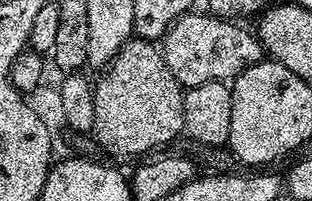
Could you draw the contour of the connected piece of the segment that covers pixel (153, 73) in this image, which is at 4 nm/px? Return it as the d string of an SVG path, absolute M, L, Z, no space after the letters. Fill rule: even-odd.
M133 36L129 41L127 41L124 44L124 46L122 46L120 48L120 50L118 51L118 55L114 55L114 59L111 61L111 63L109 63L109 65L97 77L100 77L100 78L98 78L98 79L95 78L94 88L92 91L92 98L94 99L94 127L92 128L92 133L94 134L94 138L96 137L97 143L100 144L101 147L104 148L105 151L108 152L110 156L112 156L112 157L140 157L143 155L143 153L150 153L148 155L152 155L152 154L155 154L157 151L160 151L160 150L155 151L155 149L160 149L163 147L163 145L170 144L171 141L174 140L176 136L178 136L178 135L181 136L181 134L184 133L184 94L185 94L185 90L178 83L178 79L174 79L174 75L170 71L170 67L166 67L166 59L164 58L163 52L161 52L161 50L159 48L157 48L157 46L155 44L153 44L153 42L144 41L140 37Z

